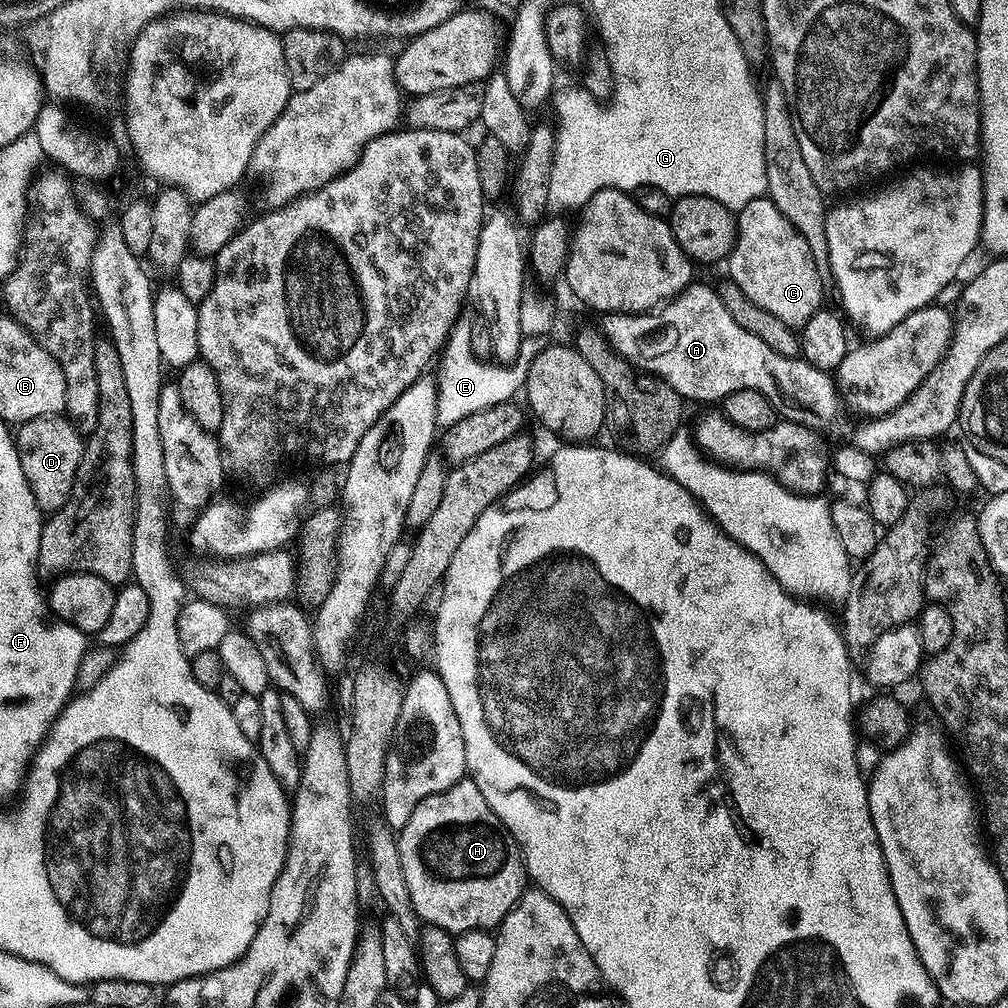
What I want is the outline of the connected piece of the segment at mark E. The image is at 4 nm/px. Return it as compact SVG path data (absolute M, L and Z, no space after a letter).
M463 318L457 319L442 352L444 362L438 371L436 389L436 423L441 429L447 430L451 424L495 404L507 404L512 396L524 387L524 379L528 373L528 365L524 362L515 364L498 364L487 362L480 364L478 357L472 353L472 324Z

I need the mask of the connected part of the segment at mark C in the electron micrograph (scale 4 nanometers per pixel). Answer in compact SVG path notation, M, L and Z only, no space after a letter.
M767 195L760 196L745 208L739 209L736 216L736 245L726 258L727 264L728 272L732 275L729 276L731 283L736 284L738 290L742 290L746 298L750 298L750 302L774 314L774 318L786 322L786 326L802 329L815 312L821 311L823 304L820 303L824 300L824 284L820 281L821 265L814 262L806 238L802 238L802 234L798 234L798 230L794 230L794 226L786 222L782 210L778 210L778 206L774 206Z

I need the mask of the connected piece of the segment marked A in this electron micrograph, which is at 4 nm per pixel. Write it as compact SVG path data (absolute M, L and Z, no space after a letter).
M699 282L689 284L675 300L647 314L608 314L603 320L602 331L616 352L622 354L641 372L649 372L651 376L664 380L685 401L722 402L734 390L758 390L758 394L762 394L762 398L772 404L777 417L813 430L830 427L840 412L842 397L835 379L829 373L810 366L802 358L783 356L770 350L766 342L761 342L754 338L754 334L742 330L742 326L738 326L738 322L730 318L730 310L722 306L719 291Z

